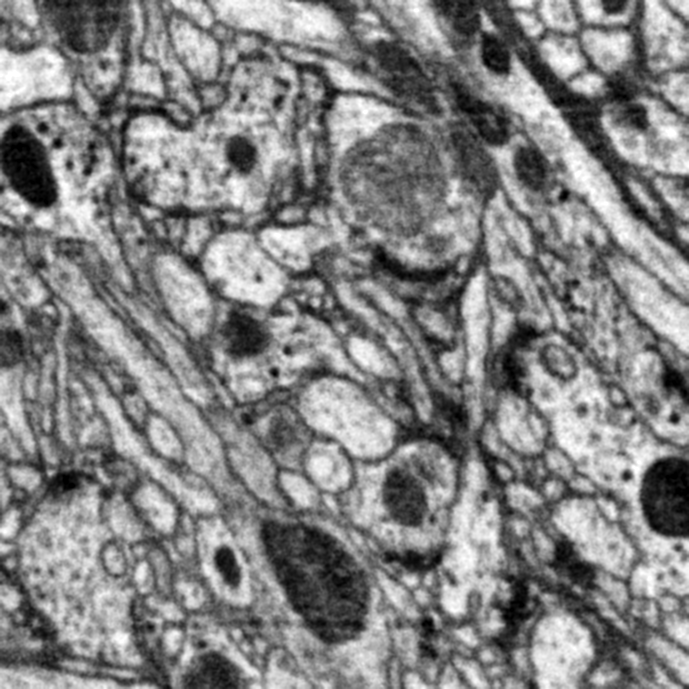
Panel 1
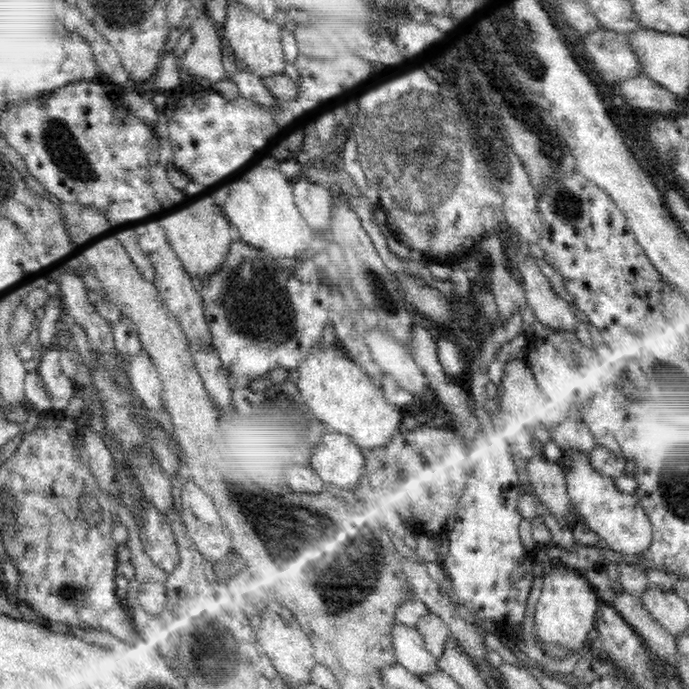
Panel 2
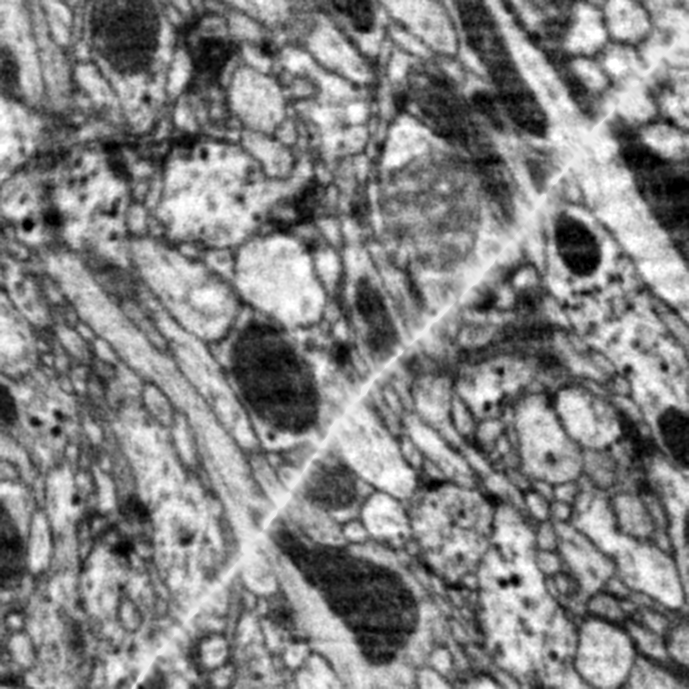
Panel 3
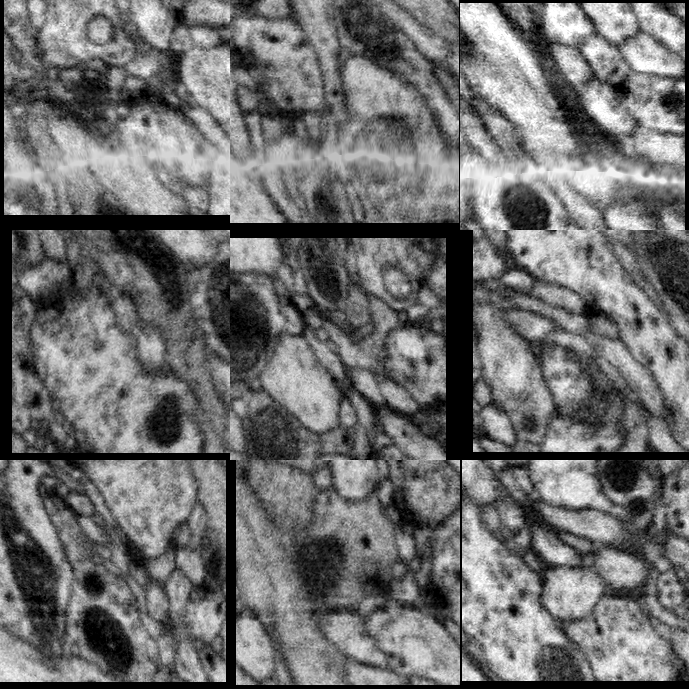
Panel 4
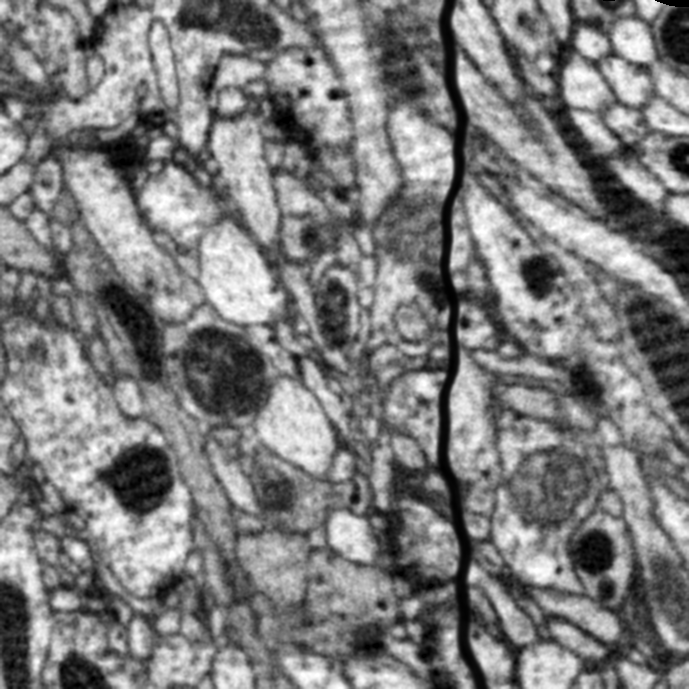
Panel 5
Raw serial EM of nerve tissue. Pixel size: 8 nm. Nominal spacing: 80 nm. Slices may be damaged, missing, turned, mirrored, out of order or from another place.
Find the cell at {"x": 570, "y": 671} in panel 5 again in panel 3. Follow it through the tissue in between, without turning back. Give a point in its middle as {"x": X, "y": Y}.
{"x": 604, "y": 654}

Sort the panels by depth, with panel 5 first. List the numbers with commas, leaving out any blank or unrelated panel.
5, 4, 3, 2, 1

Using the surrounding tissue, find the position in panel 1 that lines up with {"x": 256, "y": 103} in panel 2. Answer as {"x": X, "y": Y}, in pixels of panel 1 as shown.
{"x": 202, "y": 120}

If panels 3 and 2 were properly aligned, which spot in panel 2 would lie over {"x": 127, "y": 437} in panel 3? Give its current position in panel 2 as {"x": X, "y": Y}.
{"x": 86, "y": 350}

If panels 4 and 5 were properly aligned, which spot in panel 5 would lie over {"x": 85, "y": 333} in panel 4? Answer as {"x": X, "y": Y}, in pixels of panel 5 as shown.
{"x": 65, "y": 393}

